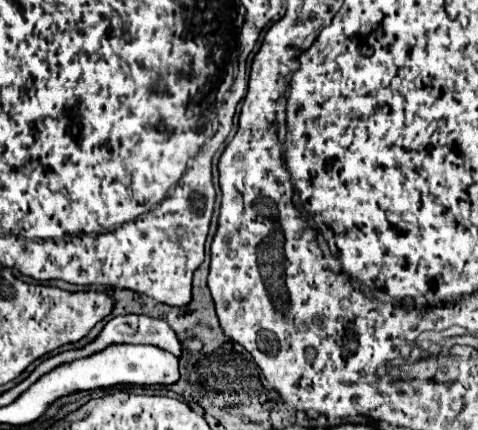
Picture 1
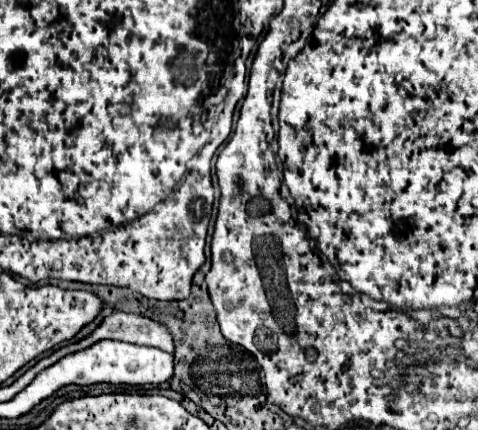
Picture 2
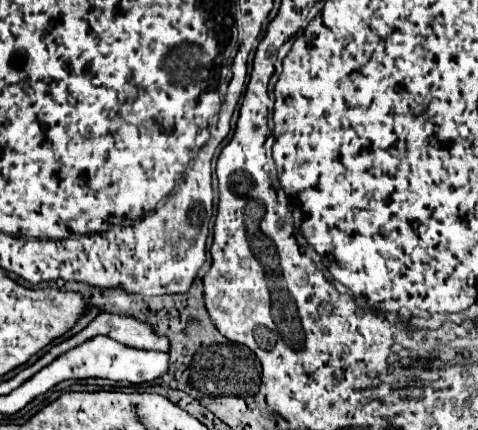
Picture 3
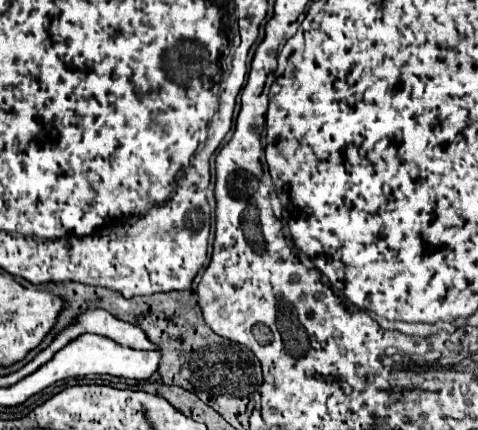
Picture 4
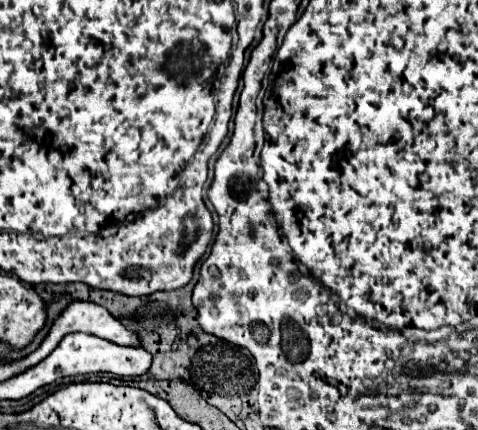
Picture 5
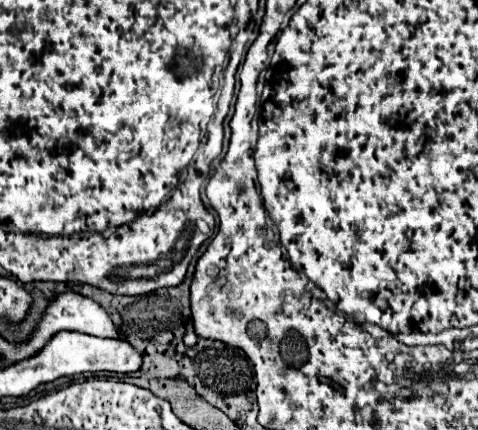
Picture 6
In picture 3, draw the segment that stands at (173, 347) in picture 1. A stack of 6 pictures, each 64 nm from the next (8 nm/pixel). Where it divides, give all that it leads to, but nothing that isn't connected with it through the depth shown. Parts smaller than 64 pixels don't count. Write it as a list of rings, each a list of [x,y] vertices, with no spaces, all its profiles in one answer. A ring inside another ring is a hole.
[[[100,312],[82,332],[52,346],[50,352],[56,358],[62,352],[66,352],[68,348],[74,348],[76,344],[82,344],[84,340],[98,336],[98,334],[108,336],[124,346],[132,346],[132,348],[140,348],[140,350],[168,352],[168,340],[156,336],[148,324],[128,318],[128,316],[116,316],[116,314],[108,314],[108,312]]]

